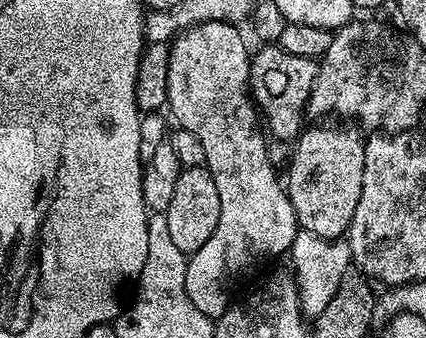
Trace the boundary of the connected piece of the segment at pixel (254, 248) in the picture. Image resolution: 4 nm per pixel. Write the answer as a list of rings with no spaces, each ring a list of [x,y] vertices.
[[[209,21],[208,23],[199,23],[196,27],[190,27],[187,31],[181,31],[169,44],[169,85],[167,86],[167,107],[171,111],[170,118],[176,119],[178,126],[189,133],[193,133],[204,150],[205,166],[211,173],[211,179],[215,183],[215,188],[219,194],[221,201],[221,213],[219,214],[219,224],[217,229],[213,229],[213,233],[209,237],[209,241],[205,241],[205,245],[201,245],[201,249],[190,252],[187,268],[185,269],[185,293],[189,293],[189,301],[193,301],[193,305],[197,305],[197,309],[201,309],[201,313],[205,313],[213,321],[218,319],[220,315],[227,312],[229,306],[229,298],[227,299],[227,282],[234,277],[238,271],[243,271],[246,267],[251,267],[254,263],[259,263],[262,259],[271,259],[274,255],[286,256],[291,250],[293,241],[297,237],[297,233],[301,230],[297,221],[297,213],[293,213],[293,201],[289,201],[286,186],[275,176],[275,167],[271,164],[271,155],[267,152],[267,139],[264,128],[261,126],[261,115],[255,106],[254,99],[251,98],[251,55],[247,51],[247,43],[243,40],[243,35],[239,32],[240,28],[234,23],[222,23],[221,21]]]

